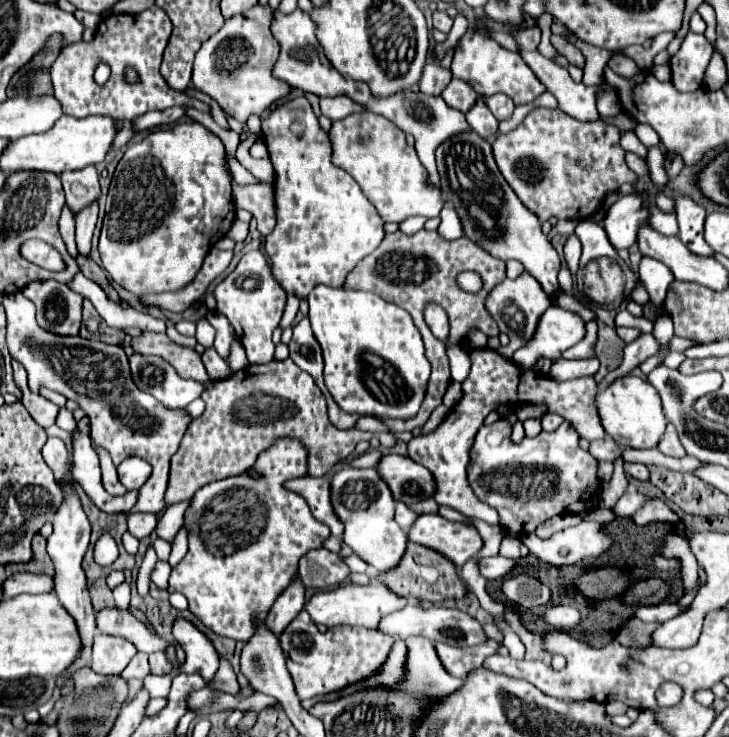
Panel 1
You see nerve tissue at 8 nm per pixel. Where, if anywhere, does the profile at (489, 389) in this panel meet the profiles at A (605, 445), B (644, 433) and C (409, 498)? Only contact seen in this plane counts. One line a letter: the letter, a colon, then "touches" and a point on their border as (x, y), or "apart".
A: touches (598, 438)
B: touches (598, 414)
C: touches (426, 468)

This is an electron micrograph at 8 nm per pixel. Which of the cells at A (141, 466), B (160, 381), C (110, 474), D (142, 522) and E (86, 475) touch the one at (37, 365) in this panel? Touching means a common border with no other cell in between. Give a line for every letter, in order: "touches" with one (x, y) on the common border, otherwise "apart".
A: touches (144, 460)
B: touches (147, 392)
C: touches (108, 454)
D: touches (143, 511)
E: touches (89, 430)

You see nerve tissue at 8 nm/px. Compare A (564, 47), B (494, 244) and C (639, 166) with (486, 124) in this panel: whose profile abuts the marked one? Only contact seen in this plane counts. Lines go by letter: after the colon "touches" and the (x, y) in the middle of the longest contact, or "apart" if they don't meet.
A: apart
B: touches (478, 134)
C: apart

